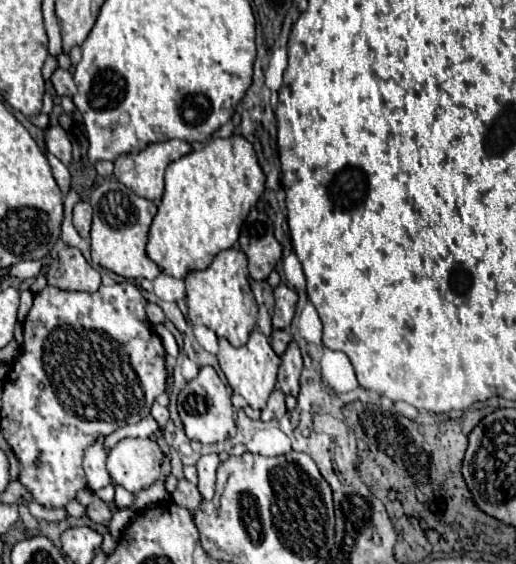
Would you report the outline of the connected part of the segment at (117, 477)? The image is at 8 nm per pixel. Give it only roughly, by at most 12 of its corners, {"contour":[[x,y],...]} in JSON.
{"contour":[[123,439],[109,451],[113,483],[139,493],[161,477],[153,439]]}

